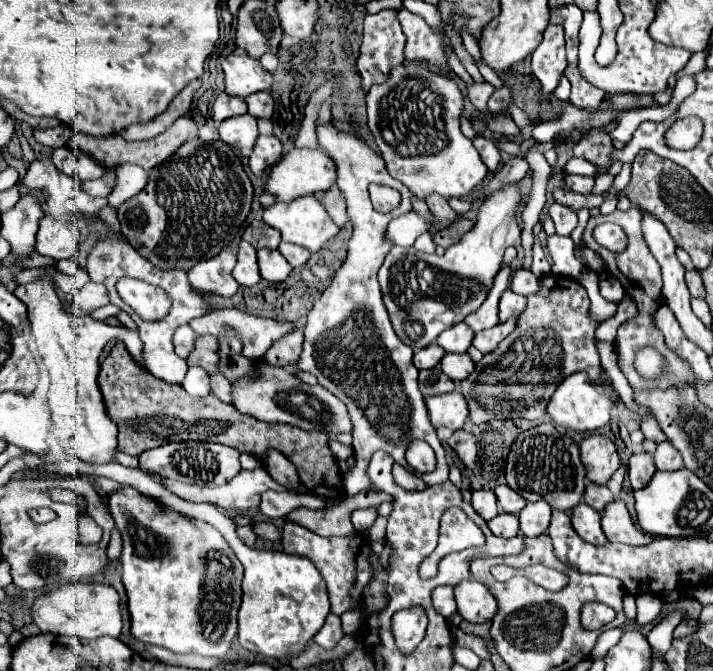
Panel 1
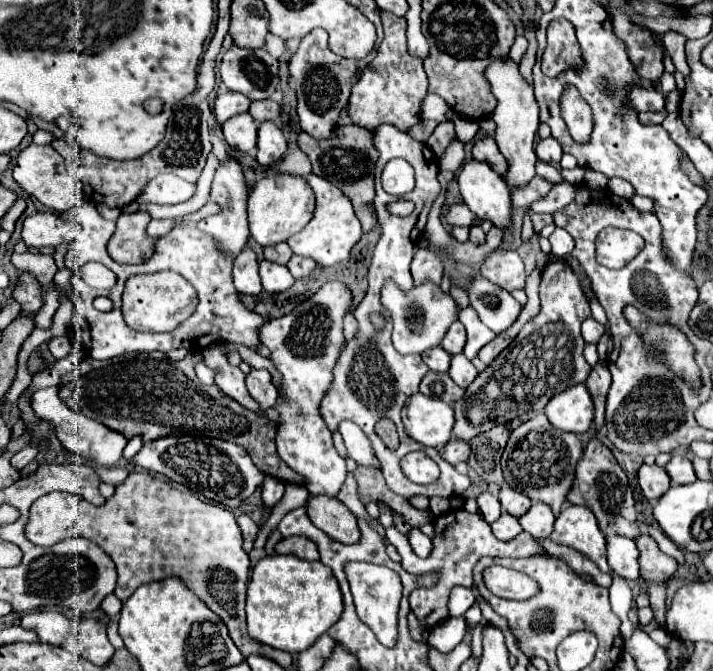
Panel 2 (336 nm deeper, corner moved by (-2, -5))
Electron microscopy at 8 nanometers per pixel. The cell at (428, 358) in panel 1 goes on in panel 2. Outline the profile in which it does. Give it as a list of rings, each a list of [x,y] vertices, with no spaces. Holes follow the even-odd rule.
[[[440,345],[424,351],[424,353],[422,353],[422,359],[424,359],[424,363],[426,363],[432,371],[436,371],[436,373],[446,373],[448,367],[450,367],[450,355],[444,353],[444,349],[442,349]]]

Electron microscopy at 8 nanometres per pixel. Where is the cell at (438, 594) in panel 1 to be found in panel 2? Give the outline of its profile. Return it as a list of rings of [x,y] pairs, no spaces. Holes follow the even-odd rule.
[[[454,587],[452,593],[450,593],[448,609],[454,617],[460,617],[470,609],[470,605],[474,601],[476,601],[476,597],[474,597],[474,591],[470,587]]]

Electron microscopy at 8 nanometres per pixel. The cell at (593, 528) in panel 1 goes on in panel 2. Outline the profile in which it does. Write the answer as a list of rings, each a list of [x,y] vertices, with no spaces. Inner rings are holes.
[[[608,535],[608,563],[610,567],[620,573],[624,579],[638,579],[640,577],[640,565],[638,565],[638,547],[634,539]]]

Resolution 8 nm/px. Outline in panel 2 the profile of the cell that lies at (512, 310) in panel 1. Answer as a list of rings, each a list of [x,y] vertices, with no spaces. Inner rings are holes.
[[[476,277],[466,285],[470,305],[478,313],[480,321],[492,329],[496,335],[506,331],[520,315],[522,305],[502,287],[488,281],[486,277]]]

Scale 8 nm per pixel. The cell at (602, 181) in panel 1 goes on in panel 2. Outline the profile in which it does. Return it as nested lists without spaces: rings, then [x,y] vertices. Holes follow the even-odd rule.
[[[463,203],[451,206],[447,211],[446,219],[452,226],[469,227],[476,221],[479,222],[479,217],[474,215]]]

